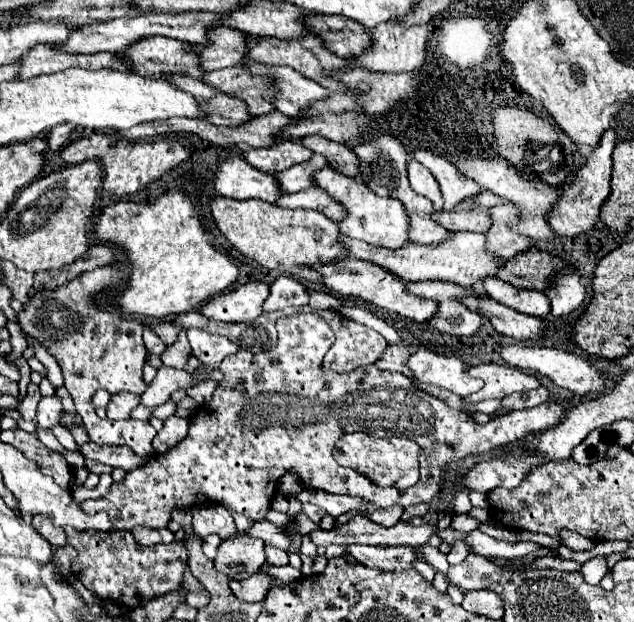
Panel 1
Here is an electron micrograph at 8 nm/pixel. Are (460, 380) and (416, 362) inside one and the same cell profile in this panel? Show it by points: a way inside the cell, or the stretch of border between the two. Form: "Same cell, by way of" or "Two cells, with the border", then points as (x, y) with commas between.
Same cell, by way of (435, 363)

